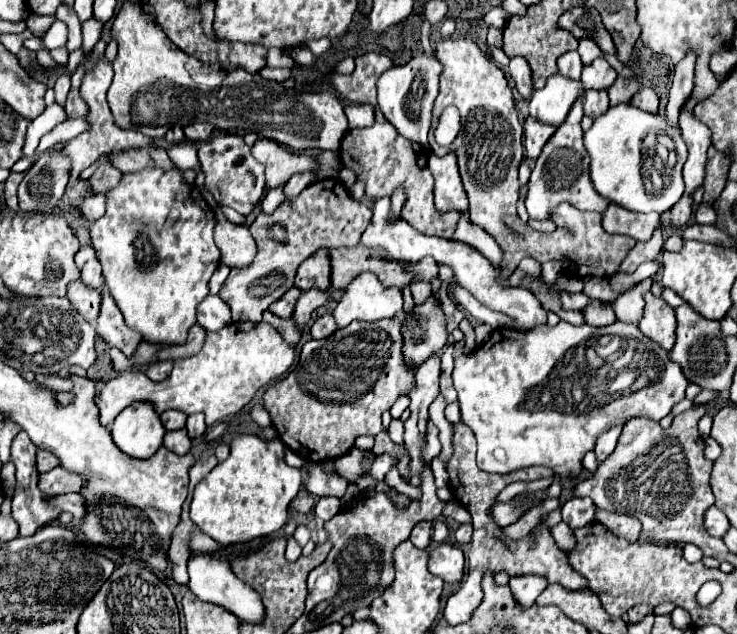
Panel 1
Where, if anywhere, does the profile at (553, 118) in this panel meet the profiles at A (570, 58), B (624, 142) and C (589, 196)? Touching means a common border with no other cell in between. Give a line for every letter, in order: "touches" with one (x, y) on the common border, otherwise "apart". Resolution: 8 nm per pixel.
A: touches (568, 77)
B: apart
C: touches (569, 110)

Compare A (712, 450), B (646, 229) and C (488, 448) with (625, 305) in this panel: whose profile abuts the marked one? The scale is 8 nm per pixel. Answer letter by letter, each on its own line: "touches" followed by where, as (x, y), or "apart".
A: apart
B: apart
C: touches (627, 322)

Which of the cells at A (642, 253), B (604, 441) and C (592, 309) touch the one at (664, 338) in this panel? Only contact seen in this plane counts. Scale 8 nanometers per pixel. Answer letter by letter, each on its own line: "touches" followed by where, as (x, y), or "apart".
A: apart
B: apart
C: apart

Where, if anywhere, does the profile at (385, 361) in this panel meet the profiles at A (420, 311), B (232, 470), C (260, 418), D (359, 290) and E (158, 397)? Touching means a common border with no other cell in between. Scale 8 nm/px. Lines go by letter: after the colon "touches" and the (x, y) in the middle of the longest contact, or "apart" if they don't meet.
A: touches (403, 346)
B: touches (282, 441)
C: touches (268, 413)
D: touches (369, 320)
E: touches (279, 378)

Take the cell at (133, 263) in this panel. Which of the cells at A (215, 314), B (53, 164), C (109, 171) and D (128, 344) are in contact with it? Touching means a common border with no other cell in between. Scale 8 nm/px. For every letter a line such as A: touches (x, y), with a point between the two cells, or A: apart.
A: touches (198, 307)
B: apart
C: touches (117, 184)
D: touches (122, 313)

